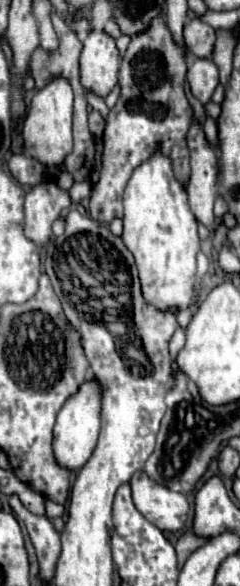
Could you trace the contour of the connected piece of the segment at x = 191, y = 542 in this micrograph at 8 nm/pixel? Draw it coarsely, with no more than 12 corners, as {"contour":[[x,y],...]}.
{"contour":[[193,531],[177,541],[177,565],[185,563],[193,551],[197,551],[205,541]]}

